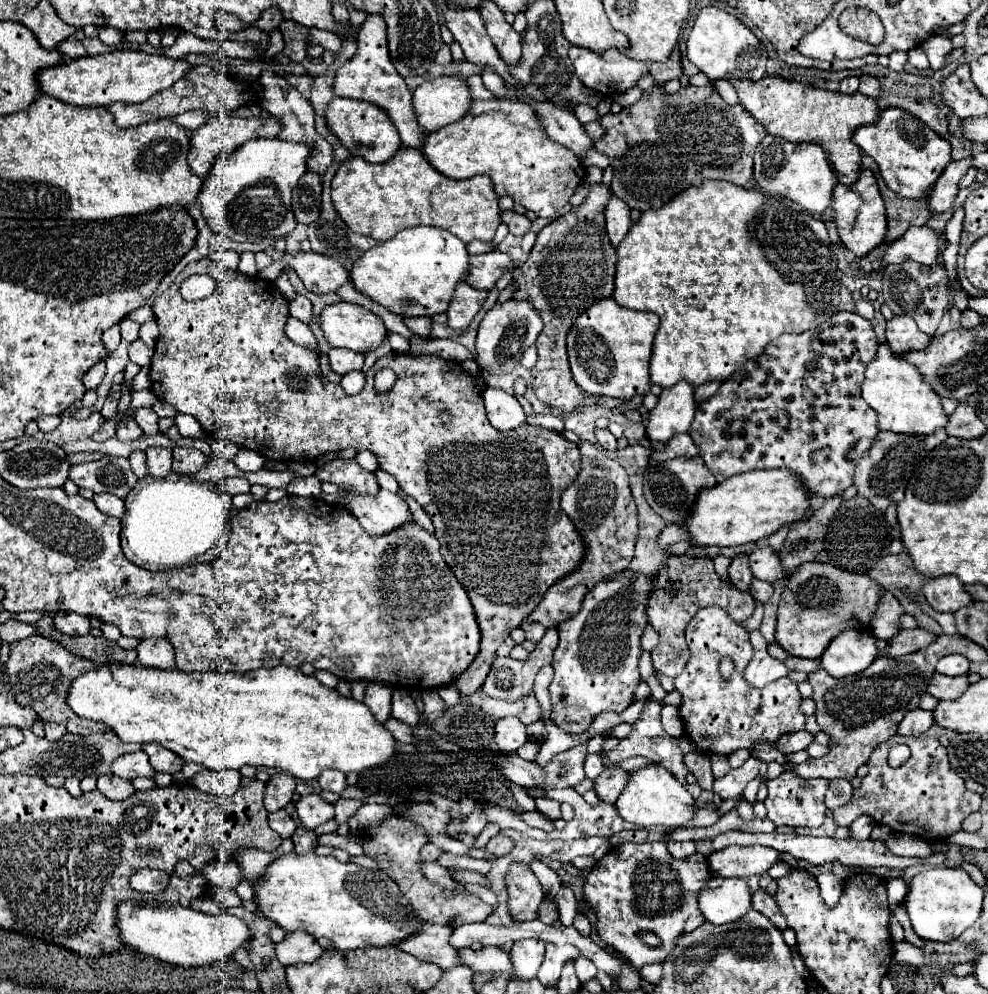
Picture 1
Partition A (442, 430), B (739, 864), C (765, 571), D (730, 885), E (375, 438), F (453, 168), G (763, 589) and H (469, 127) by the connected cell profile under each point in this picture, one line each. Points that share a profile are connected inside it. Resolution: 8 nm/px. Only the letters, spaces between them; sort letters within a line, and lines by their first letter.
A E
B
C
D
F H
G

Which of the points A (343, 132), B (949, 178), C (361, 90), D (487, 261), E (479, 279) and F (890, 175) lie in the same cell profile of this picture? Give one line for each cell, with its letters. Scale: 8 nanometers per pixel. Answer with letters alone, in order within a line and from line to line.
A
B
C
D E
F

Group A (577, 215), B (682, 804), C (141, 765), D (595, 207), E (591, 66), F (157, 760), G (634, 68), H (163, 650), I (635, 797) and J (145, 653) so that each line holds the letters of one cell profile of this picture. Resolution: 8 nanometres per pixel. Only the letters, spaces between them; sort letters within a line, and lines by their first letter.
A D
B I
C
E G
F
H J

